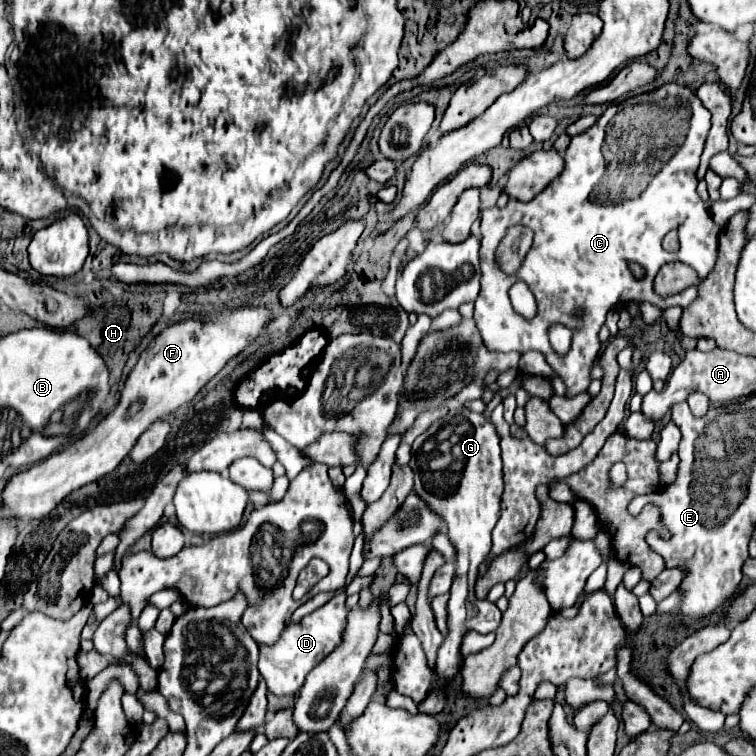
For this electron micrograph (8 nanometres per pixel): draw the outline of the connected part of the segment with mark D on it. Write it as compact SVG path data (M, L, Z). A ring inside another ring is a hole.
M335 594L327 604L317 608L315 612L303 616L299 622L291 622L285 626L281 632L281 638L273 646L261 646L261 658L259 658L259 672L267 682L267 688L273 694L285 696L285 694L295 694L303 682L305 676L313 666L317 666L339 642L341 642L341 632L345 628L345 618L347 618L347 606L345 606L345 594Z

